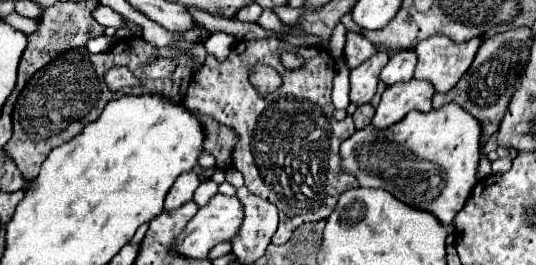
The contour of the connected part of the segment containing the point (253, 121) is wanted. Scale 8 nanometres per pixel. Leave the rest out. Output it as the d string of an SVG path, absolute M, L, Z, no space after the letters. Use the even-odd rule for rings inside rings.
M254 38L254 40L240 40L230 56L224 62L218 62L216 56L208 54L204 68L194 76L188 92L186 92L186 106L192 110L198 110L210 118L214 118L220 124L230 126L238 136L238 144L234 148L234 168L242 172L244 186L254 192L254 196L262 196L262 200L270 200L278 212L280 212L280 224L276 234L272 236L272 244L284 244L288 242L288 236L304 222L318 222L330 216L334 210L338 196L344 190L356 188L358 182L354 176L348 176L340 170L340 156L338 148L340 142L350 138L354 134L354 120L336 120L334 118L334 106L330 100L332 92L332 78L334 78L334 58L324 48L294 48L292 44L286 44L278 38ZM282 52L294 52L300 54L304 60L304 66L296 70L288 70L280 62ZM256 64L272 66L282 76L282 86L266 96L262 96L256 86L250 82L252 68Z

